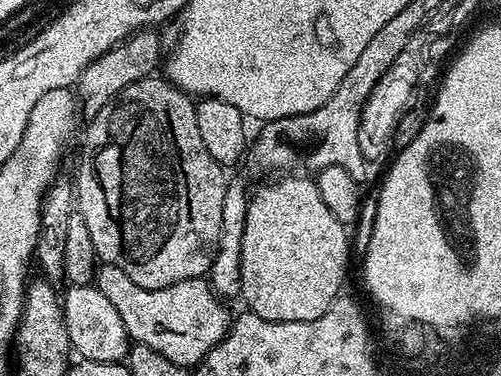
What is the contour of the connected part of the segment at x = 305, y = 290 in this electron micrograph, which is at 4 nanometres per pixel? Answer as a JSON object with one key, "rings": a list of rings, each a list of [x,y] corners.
{"rings":[[[286,173],[259,183],[262,184],[255,191],[253,188],[249,192],[250,204],[240,229],[244,233],[244,241],[240,245],[240,299],[250,306],[247,307],[249,314],[264,317],[264,321],[316,321],[316,317],[324,317],[332,301],[343,290],[346,262],[350,259],[347,228],[332,217],[313,178]]]}

